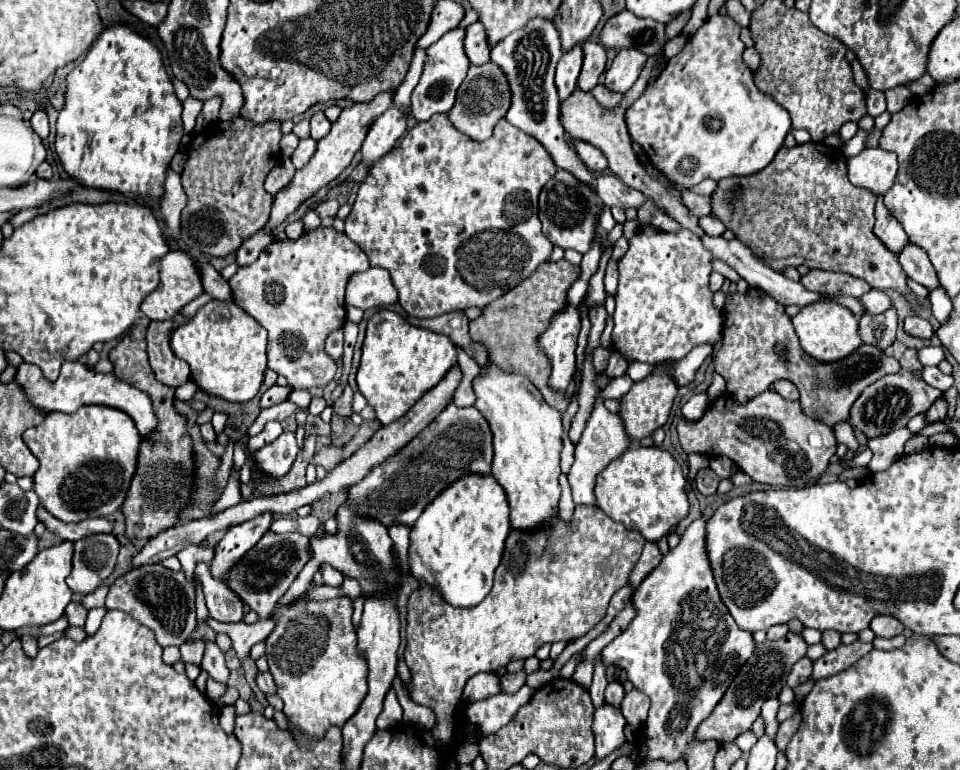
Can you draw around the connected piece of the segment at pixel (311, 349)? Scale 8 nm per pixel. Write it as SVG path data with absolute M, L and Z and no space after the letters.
M318 226L316 230L304 232L298 240L272 242L264 248L256 262L238 268L238 272L228 280L232 290L232 300L248 316L252 316L268 332L268 368L282 374L288 386L294 390L310 390L326 386L336 374L336 362L326 354L326 336L346 322L344 290L354 272L364 272L368 268L368 256L354 244L344 232L334 228Z

